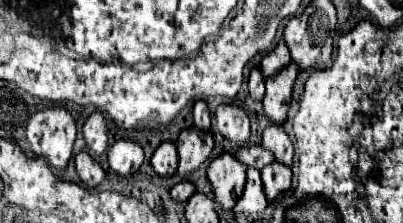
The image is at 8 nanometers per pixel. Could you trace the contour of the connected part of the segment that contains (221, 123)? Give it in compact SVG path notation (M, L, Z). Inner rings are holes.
M220 105L216 109L216 123L218 123L218 131L234 145L242 147L248 143L250 121L248 121L248 115L240 107Z

